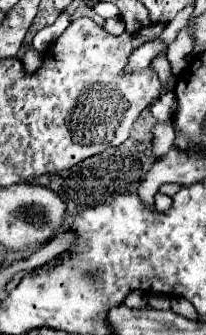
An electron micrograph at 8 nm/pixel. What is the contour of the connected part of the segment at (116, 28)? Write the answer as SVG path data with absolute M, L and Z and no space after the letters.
M115 16L115 18L109 18L109 20L105 20L103 28L105 28L109 34L113 34L113 36L119 36L119 34L123 34L123 32L125 32L125 22L123 22L119 16Z

